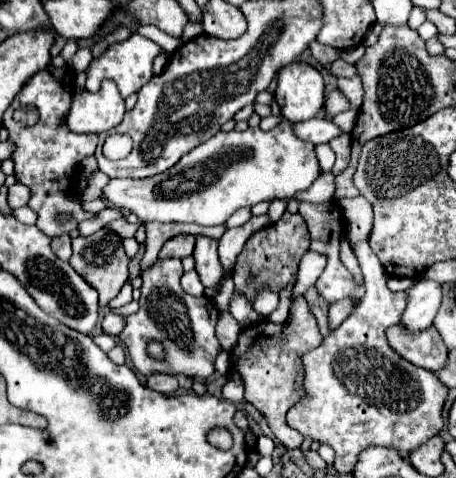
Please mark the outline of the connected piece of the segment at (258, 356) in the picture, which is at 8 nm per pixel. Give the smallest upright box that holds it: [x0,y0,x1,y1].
[232,297,322,449]

